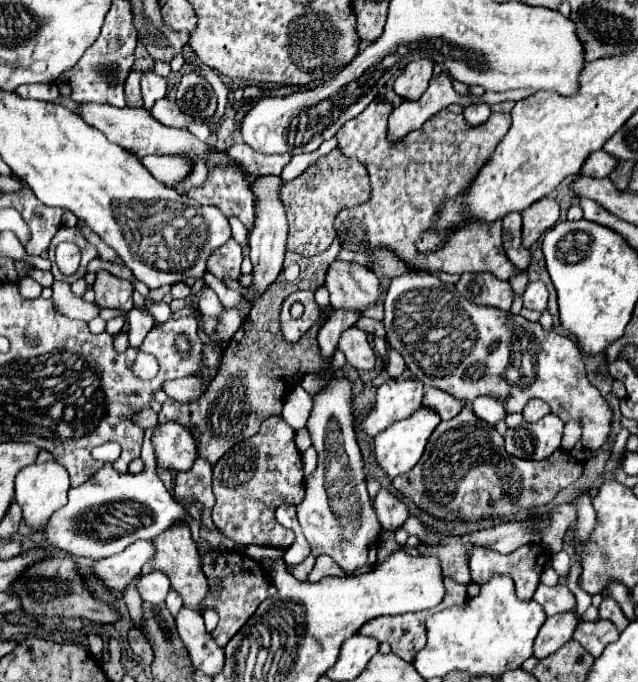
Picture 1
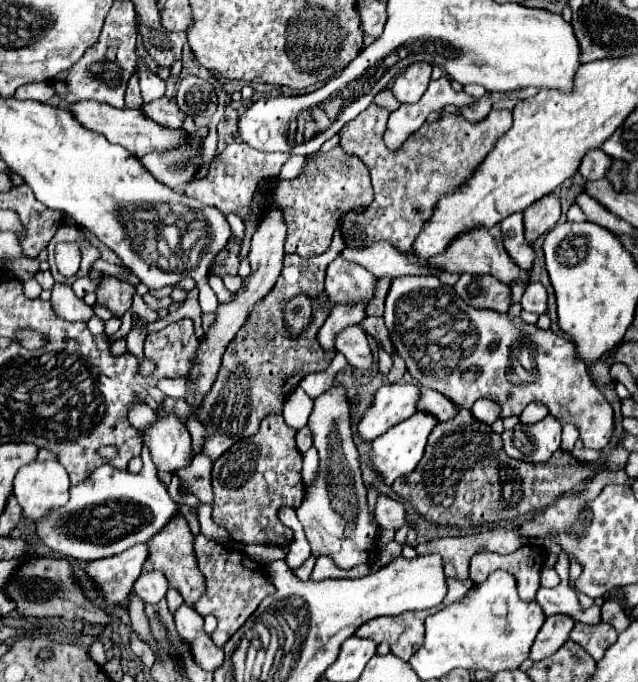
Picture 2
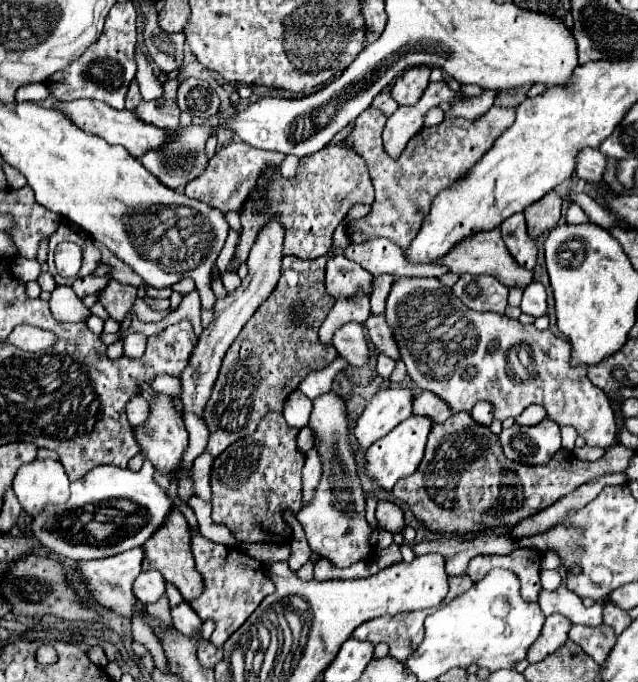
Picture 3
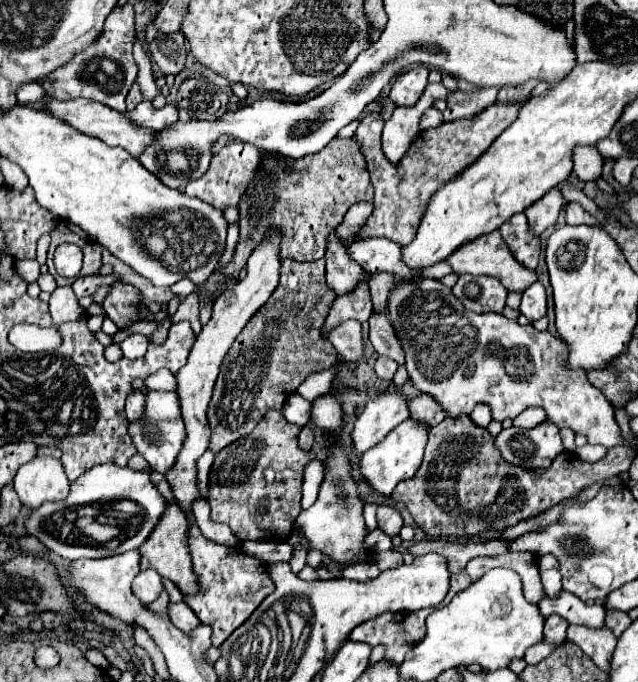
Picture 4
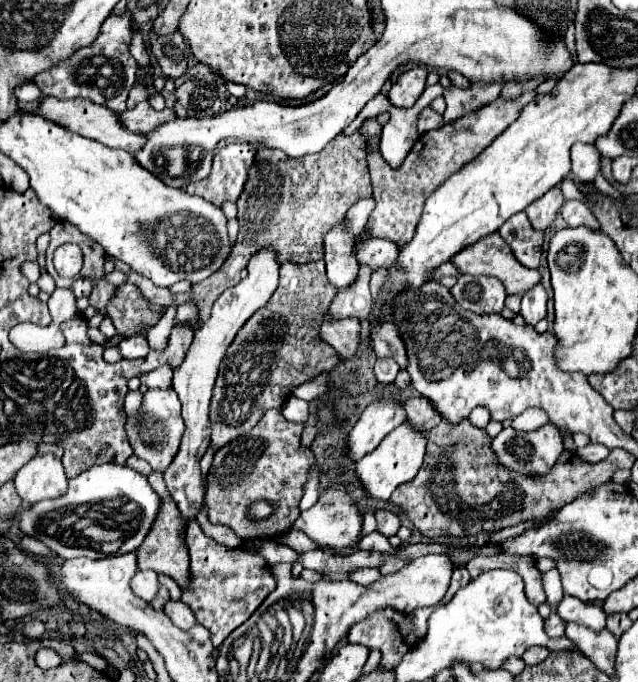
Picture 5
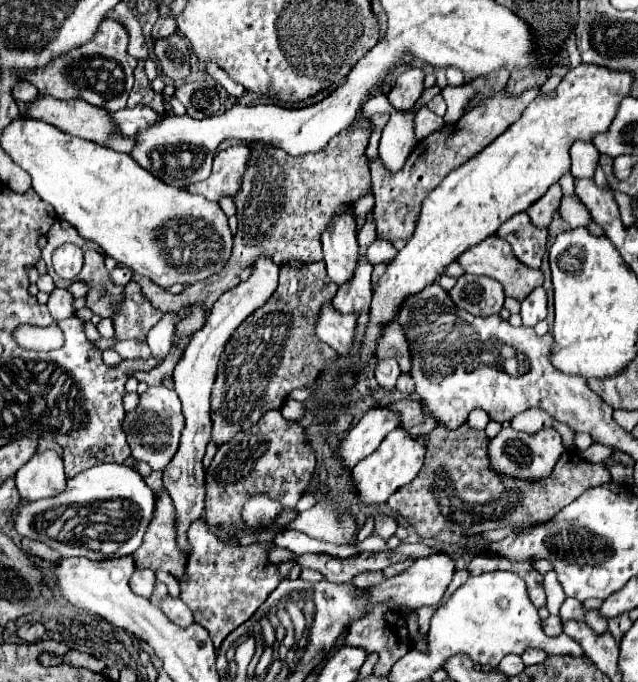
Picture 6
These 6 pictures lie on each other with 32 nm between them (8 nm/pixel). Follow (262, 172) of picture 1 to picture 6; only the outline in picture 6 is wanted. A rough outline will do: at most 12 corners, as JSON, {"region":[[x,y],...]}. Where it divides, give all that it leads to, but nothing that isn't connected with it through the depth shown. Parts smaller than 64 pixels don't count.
{"region":[[230,146],[214,158],[212,174],[188,192],[218,202],[234,198],[248,146]]}

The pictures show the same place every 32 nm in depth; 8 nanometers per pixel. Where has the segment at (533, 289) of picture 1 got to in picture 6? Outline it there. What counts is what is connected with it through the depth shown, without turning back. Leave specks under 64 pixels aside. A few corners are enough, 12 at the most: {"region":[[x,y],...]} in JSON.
{"region":[[536,288],[520,308],[522,326],[546,318],[546,290]]}

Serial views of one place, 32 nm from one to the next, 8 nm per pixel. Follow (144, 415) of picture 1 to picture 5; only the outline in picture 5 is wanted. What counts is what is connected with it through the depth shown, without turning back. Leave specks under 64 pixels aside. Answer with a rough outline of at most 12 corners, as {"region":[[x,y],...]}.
{"region":[[128,392],[124,398],[126,414],[136,414],[142,392]]}

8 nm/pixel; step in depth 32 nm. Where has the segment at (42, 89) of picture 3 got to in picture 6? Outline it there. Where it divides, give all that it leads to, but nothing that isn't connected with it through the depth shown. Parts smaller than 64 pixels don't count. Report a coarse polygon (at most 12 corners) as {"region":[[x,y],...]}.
{"region":[[16,82],[12,96],[16,102],[30,104],[38,98],[38,90],[32,84]]}

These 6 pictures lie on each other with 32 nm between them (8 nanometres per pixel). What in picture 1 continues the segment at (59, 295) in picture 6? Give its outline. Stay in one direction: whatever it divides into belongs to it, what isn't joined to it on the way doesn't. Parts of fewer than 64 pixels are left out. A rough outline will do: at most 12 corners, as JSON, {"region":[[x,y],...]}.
{"region":[[54,282],[54,308],[72,320],[90,322],[98,306],[74,296],[66,282]]}

